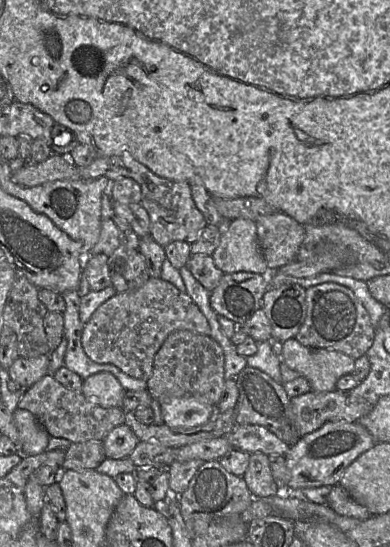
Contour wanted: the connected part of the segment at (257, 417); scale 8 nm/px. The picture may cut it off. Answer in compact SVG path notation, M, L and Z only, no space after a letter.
M248 365L236 376L235 381L239 391L236 405L238 424L263 426L288 445L296 444L301 436L296 429L290 397L283 384L274 381L265 372Z

